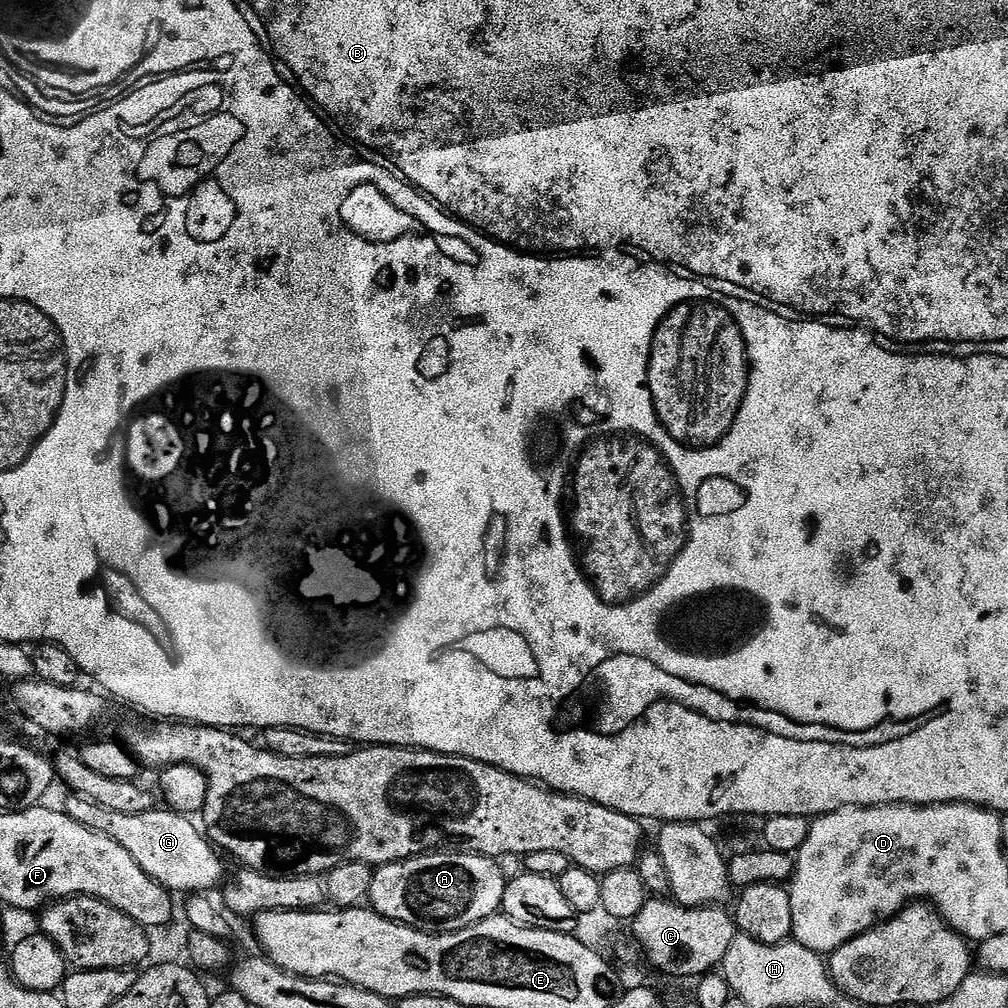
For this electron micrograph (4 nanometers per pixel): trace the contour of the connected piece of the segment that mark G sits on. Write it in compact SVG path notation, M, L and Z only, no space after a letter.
M69 795L67 799L68 801L62 804L62 811L71 820L86 826L91 832L106 834L110 838L110 842L118 842L118 846L122 846L122 850L126 850L126 854L130 854L130 858L134 858L134 862L138 862L138 866L142 866L142 870L146 870L148 877L155 884L161 884L167 888L169 893L208 894L211 893L211 888L216 888L219 884L221 887L226 876L224 864L220 861L222 859L221 853L217 851L212 841L197 825L197 829L192 825L193 821L189 817L165 810L160 806L153 808L151 812L143 812L142 814L118 814L111 810L102 810L102 806L94 806L94 802L86 802L78 796Z

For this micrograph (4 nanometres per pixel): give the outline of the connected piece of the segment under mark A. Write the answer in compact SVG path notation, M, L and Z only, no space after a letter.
M433 850L409 860L397 860L395 864L382 864L373 871L368 900L372 911L396 924L417 928L420 932L443 934L457 932L474 926L501 911L504 903L506 875L497 861L490 856L478 856L455 850Z

